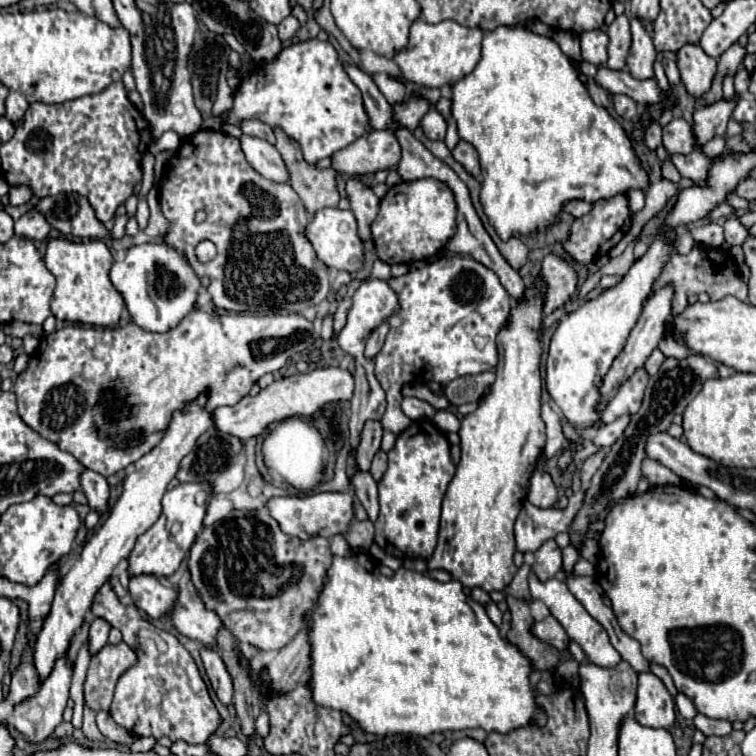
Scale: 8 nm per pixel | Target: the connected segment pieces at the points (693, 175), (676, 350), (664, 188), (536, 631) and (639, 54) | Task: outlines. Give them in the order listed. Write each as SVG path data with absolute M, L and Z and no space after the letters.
M698 147L698 149L692 151L690 155L670 155L670 161L676 165L676 169L680 171L682 177L692 179L694 183L704 183L710 165L712 165L716 159L706 157L706 155L700 151L700 147Z
M666 333L666 335L662 337L662 341L660 341L658 347L662 349L662 353L664 353L666 357L676 357L676 359L684 359L684 357L688 357L688 355L692 353L686 345L682 345L680 341L676 341L670 333Z
M662 179L662 181L654 183L654 185L650 187L650 191L646 193L646 205L644 205L644 209L638 211L638 213L632 217L632 224L628 233L626 233L618 245L610 251L610 257L622 255L622 251L626 249L626 245L629 245L630 242L638 237L642 225L644 225L650 217L654 217L654 215L666 205L666 201L668 201L672 195L676 195L676 193L678 193L678 191L676 191L676 183L670 183L668 179Z
M552 615L544 617L542 621L534 621L530 631L542 643L548 643L556 649L568 649L568 635L566 635L564 627Z
M630 19L632 25L632 47L626 59L630 75L634 79L652 79L654 77L654 61L656 61L656 49L652 43L650 33L644 29L642 21Z

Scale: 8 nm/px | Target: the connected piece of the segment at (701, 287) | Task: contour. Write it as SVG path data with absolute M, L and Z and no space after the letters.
M698 243L688 255L672 255L670 263L664 267L664 271L660 273L660 277L656 279L654 289L660 289L664 285L672 285L674 287L672 313L680 313L686 307L688 295L696 295L696 293L702 293L702 291L706 291L712 301L724 299L726 295L734 295L740 301L748 299L748 285L742 281L742 277L738 273L738 267L734 265L732 257L726 263L718 263L716 251L708 249L702 243Z

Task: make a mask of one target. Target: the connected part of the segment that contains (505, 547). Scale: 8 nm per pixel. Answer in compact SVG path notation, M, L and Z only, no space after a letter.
M528 285L524 301L514 303L510 313L510 325L498 335L498 355L496 381L492 391L480 403L480 407L466 415L460 427L460 447L462 457L456 467L456 475L448 483L448 489L442 499L440 515L440 533L434 555L426 561L430 569L442 569L460 581L464 587L480 587L484 591L502 591L508 587L516 573L514 557L514 521L520 513L522 503L526 501L528 481L534 473L536 459L546 443L546 427L540 417L540 327L542 327L542 291L546 287Z

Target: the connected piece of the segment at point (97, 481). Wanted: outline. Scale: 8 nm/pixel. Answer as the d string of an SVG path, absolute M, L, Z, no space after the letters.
M86 469L86 471L82 473L80 481L82 481L82 491L84 491L86 497L88 497L90 509L96 511L96 513L100 513L100 515L104 515L104 513L108 511L108 497L110 497L106 479L104 479L100 473Z

